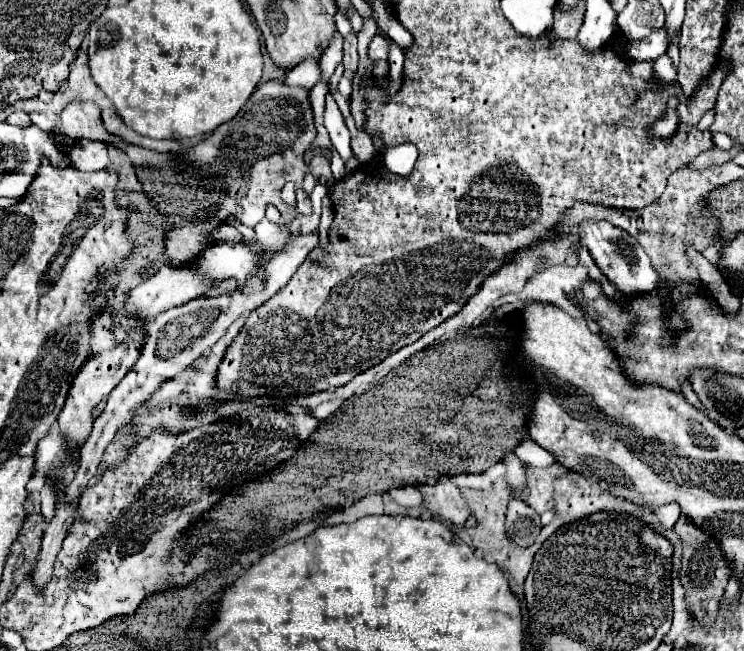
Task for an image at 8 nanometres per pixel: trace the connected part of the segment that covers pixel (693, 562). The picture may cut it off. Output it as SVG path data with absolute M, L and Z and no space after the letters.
M680 517L674 525L674 531L678 533L684 549L682 549L682 569L680 569L680 583L684 583L686 595L688 595L688 611L696 615L696 621L702 627L714 627L716 615L720 609L720 601L726 591L728 583L728 563L722 557L720 545L716 539L704 531L700 531L696 525L692 525L686 517Z

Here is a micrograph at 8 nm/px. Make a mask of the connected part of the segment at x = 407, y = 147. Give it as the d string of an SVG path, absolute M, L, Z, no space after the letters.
M404 143L398 147L384 147L380 151L380 157L384 161L384 167L390 173L404 177L404 175L412 173L412 167L416 165L416 159L418 159L418 151L412 143Z

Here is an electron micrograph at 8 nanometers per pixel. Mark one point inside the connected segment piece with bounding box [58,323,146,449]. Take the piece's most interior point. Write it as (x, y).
(101, 373)

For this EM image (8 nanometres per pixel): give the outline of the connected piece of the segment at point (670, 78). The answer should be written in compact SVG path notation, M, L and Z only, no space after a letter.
M666 53L654 61L654 77L660 87L676 83L676 69L672 67L672 61Z

